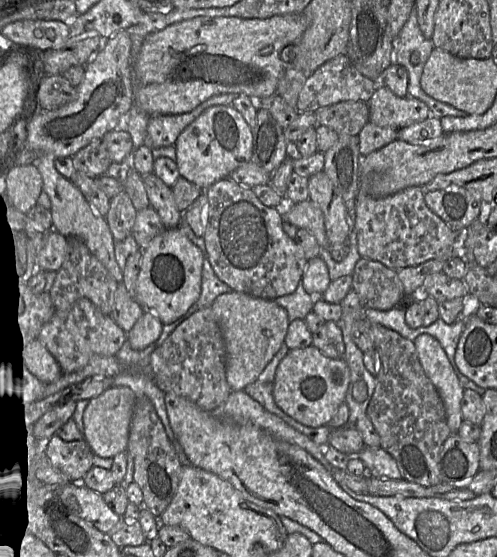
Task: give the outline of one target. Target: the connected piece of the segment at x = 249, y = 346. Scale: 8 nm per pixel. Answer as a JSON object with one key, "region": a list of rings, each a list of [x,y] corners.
{"region":[[[231,291],[211,304],[226,347],[226,378],[232,390],[244,390],[255,382],[285,343],[290,320],[287,311],[274,300]]]}

